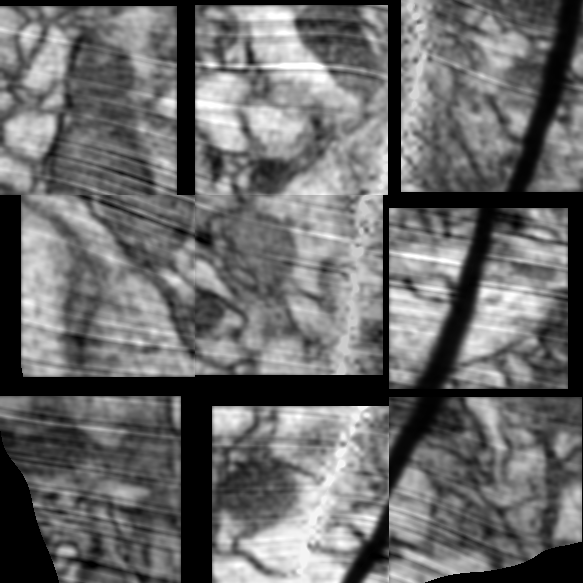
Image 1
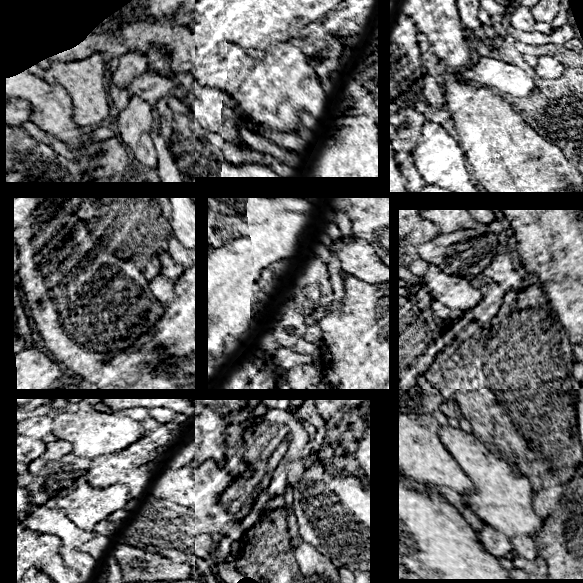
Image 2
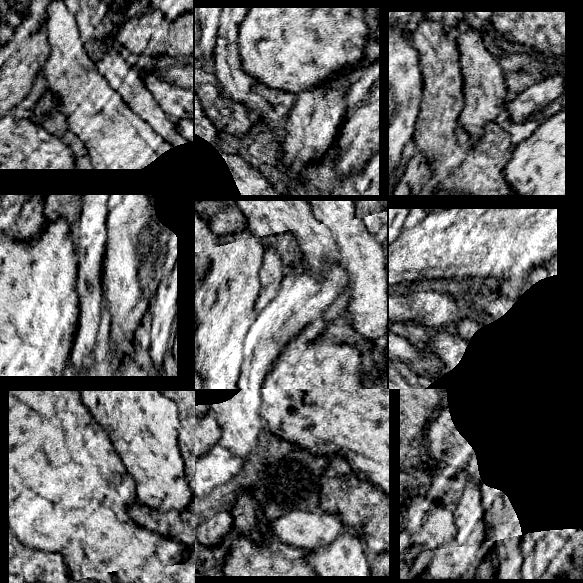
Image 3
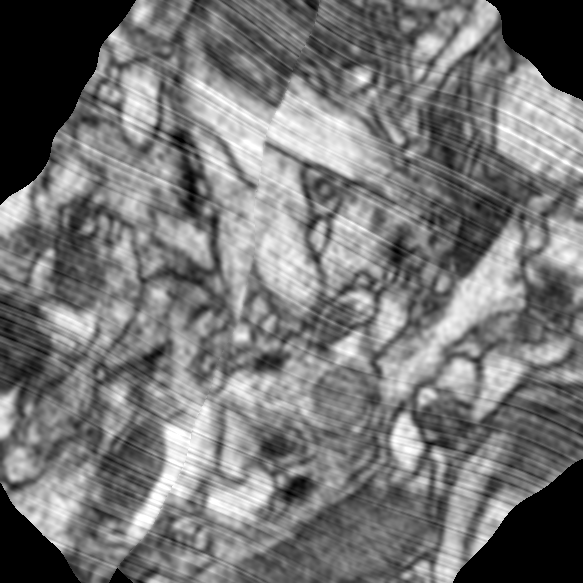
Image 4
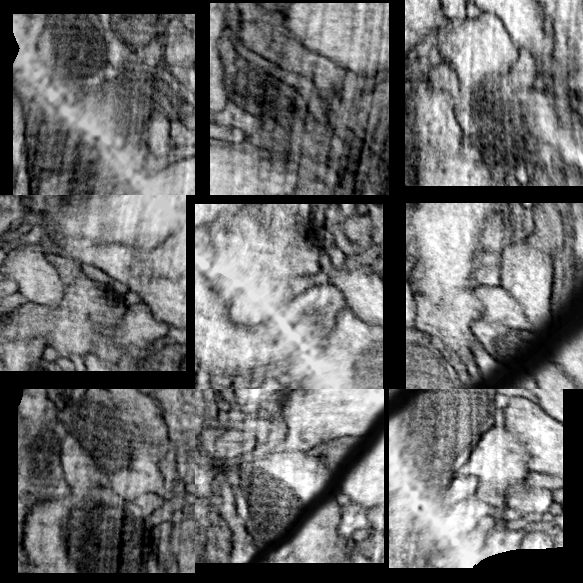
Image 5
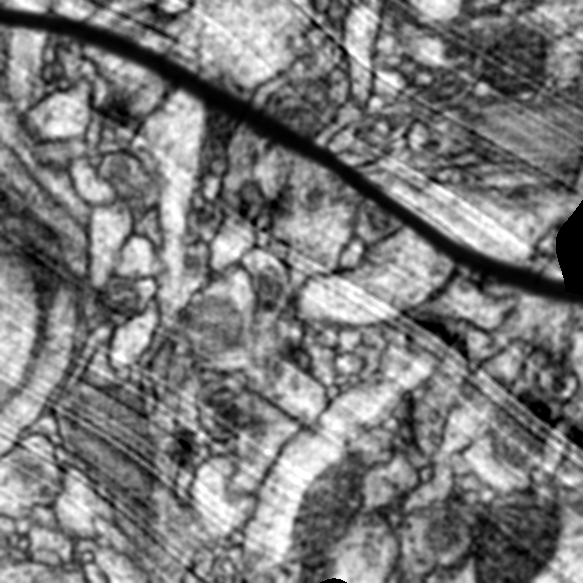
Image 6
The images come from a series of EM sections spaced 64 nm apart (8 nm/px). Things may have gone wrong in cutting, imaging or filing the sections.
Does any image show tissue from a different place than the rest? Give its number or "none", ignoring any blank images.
3

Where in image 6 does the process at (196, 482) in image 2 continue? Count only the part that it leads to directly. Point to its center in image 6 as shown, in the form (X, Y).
(504, 461)

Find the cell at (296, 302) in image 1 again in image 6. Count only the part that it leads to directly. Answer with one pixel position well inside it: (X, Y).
(235, 235)

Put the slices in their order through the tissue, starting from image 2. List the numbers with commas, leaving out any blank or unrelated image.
2, 1, 5, 4, 6

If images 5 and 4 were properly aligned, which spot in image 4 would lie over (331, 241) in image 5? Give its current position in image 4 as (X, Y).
(407, 266)

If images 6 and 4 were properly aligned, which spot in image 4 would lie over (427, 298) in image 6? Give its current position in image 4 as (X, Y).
(219, 262)

